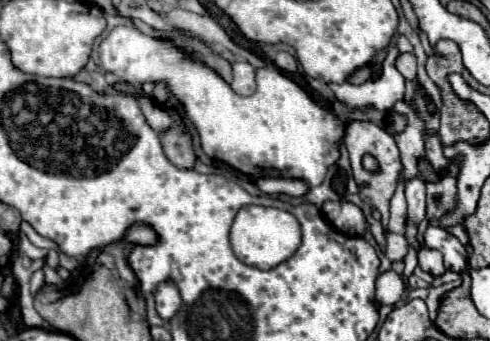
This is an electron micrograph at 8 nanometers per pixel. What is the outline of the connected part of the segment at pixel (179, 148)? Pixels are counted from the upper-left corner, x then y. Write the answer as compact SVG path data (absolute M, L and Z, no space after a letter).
M169 127L165 131L159 133L161 137L161 145L165 149L165 155L169 157L169 161L173 165L177 165L179 169L193 169L197 155L193 149L193 141L191 135L187 131L181 131L179 127Z

